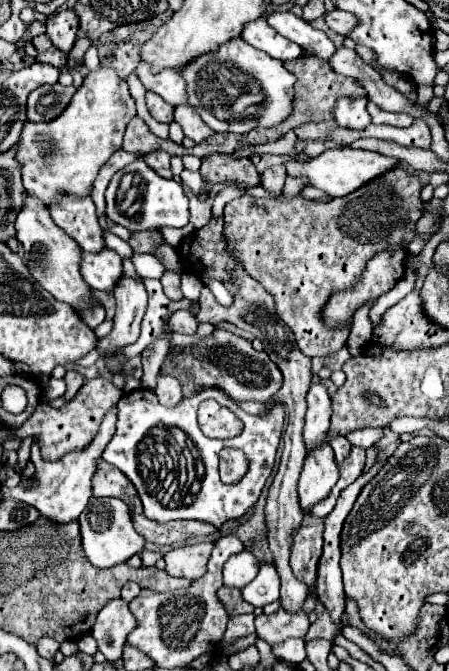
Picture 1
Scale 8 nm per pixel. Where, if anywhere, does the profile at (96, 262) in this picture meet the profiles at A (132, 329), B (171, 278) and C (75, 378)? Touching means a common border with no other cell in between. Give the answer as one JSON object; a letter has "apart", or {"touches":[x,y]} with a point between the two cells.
{"A":{"touches":[117,281]},"B":"apart","C":"apart"}

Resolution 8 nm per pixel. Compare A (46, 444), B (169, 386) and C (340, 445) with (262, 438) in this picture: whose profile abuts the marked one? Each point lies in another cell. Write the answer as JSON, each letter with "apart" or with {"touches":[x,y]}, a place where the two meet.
{"A":{"touches":[119,400]},"B":{"touches":[165,404]},"C":"apart"}

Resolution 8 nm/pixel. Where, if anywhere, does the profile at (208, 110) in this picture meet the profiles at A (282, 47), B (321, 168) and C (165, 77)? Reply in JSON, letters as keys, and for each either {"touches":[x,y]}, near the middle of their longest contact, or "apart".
{"A":{"touches":[261,50]},"B":"apart","C":{"touches":[184,82]}}

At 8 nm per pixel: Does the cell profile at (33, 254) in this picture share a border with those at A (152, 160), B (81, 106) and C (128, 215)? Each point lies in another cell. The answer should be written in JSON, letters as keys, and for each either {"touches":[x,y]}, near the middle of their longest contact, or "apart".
{"A":"apart","B":{"touches":[36,196]},"C":"apart"}

